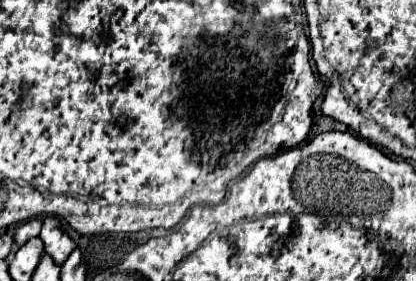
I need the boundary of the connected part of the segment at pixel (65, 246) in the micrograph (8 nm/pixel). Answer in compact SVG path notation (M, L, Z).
M46 216L42 220L40 238L44 242L44 252L52 256L54 264L64 264L68 254L76 248L74 240L60 228L58 218L54 218L54 216Z

